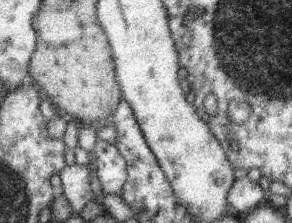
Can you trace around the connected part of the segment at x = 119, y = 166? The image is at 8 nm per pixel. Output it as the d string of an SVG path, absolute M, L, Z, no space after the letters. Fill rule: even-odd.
M101 139L97 140L94 153L102 189L109 192L108 194L120 197L127 180L126 160L120 155L115 145Z

